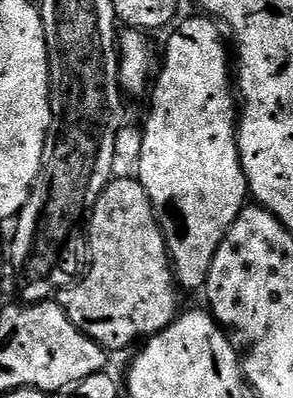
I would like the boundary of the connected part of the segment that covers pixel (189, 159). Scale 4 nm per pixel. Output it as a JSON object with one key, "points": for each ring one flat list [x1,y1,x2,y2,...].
{"points":[[184,17,167,38,167,55,164,58,162,55,161,69,153,82,155,96,151,116,139,146,137,177,153,204,159,227,163,229,176,283,182,289,184,286,187,290,202,291,207,285,209,270,213,268,217,248,221,248,229,228,248,205,249,191,239,155,237,90,233,85,233,58,227,55,229,42,223,39,220,23,214,17,199,17,203,18]]}

